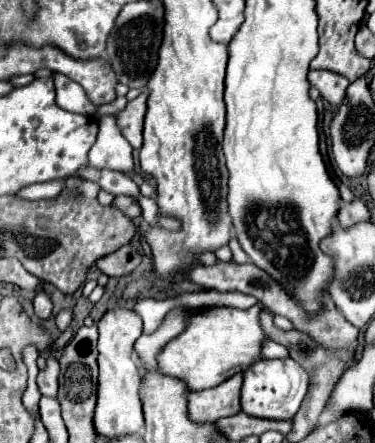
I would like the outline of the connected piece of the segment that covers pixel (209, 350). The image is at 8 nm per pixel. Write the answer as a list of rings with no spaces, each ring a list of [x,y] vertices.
[[[258,304],[248,310],[220,306],[194,314],[188,328],[180,336],[170,340],[158,354],[160,372],[184,380],[190,390],[204,390],[222,384],[232,374],[246,370],[262,356],[262,342],[268,336],[264,334],[258,316]]]

